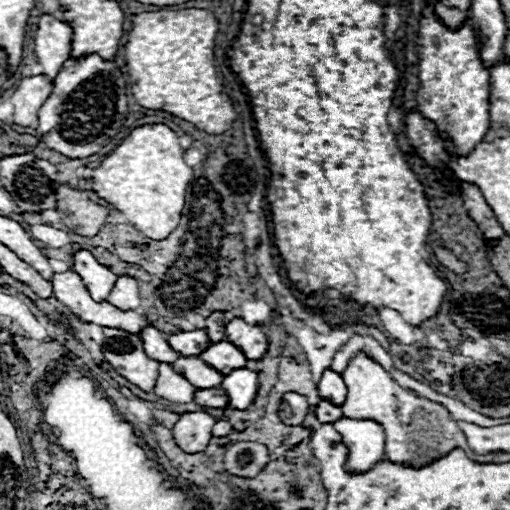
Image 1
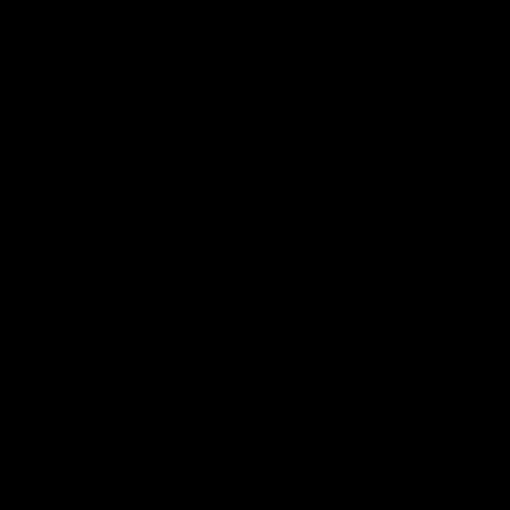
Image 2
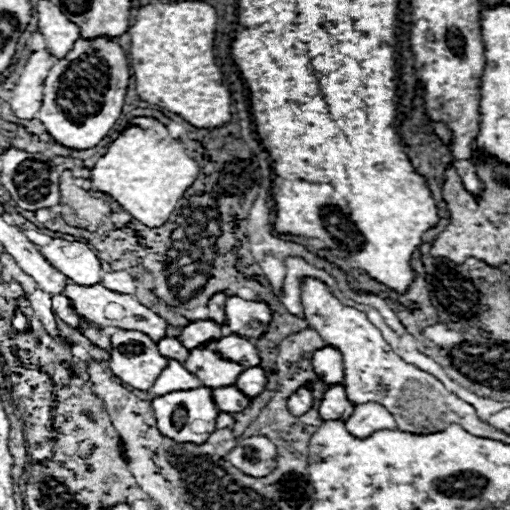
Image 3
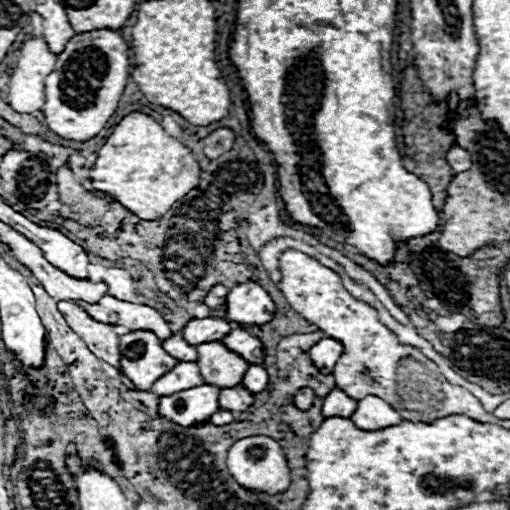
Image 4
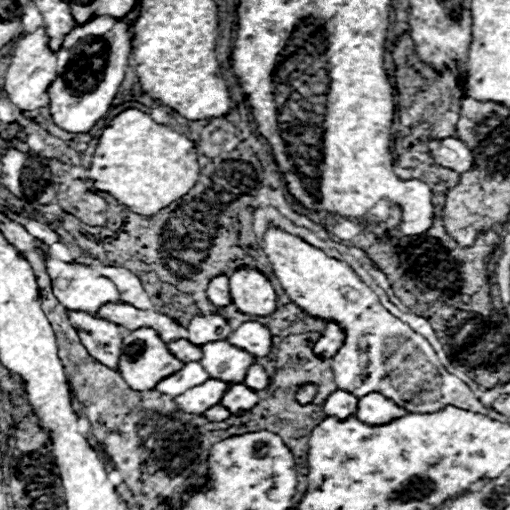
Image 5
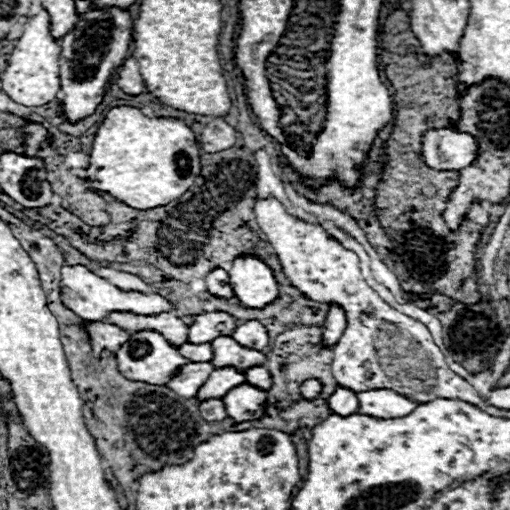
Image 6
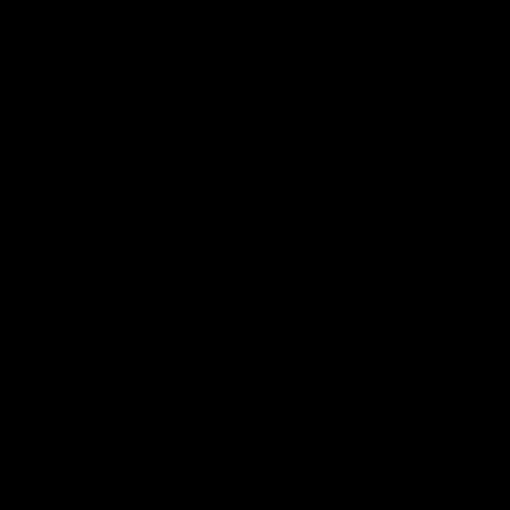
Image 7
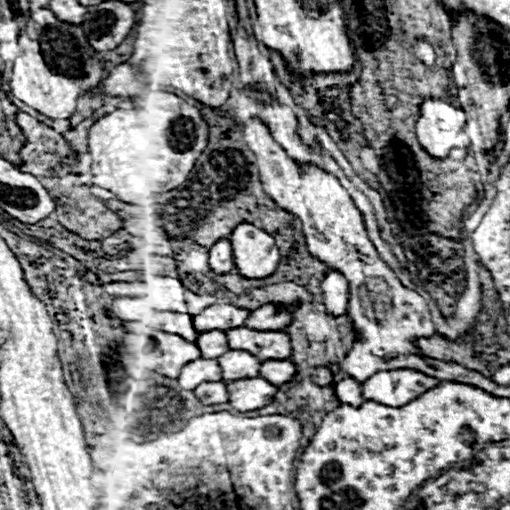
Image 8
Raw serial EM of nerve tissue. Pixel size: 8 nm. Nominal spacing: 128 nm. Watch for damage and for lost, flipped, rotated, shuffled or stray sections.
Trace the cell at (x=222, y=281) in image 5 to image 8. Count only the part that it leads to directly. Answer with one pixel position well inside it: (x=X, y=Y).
(x=221, y=255)

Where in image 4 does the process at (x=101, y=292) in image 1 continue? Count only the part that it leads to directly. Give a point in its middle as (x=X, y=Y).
(x=62, y=253)

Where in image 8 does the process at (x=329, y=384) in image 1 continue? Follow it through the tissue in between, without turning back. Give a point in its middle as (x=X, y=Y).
(x=336, y=291)

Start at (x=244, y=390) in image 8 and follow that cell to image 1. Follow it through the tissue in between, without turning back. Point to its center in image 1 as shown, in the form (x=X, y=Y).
(x=207, y=398)

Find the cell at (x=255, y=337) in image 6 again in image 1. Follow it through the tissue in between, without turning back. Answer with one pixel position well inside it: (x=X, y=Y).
(x=227, y=358)

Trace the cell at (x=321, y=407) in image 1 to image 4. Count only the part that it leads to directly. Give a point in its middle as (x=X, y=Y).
(x=337, y=405)

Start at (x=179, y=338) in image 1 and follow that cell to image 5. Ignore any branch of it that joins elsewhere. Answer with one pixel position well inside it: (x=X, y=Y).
(x=204, y=328)

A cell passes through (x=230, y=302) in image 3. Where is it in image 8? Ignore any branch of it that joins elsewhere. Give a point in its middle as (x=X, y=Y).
(x=255, y=253)

